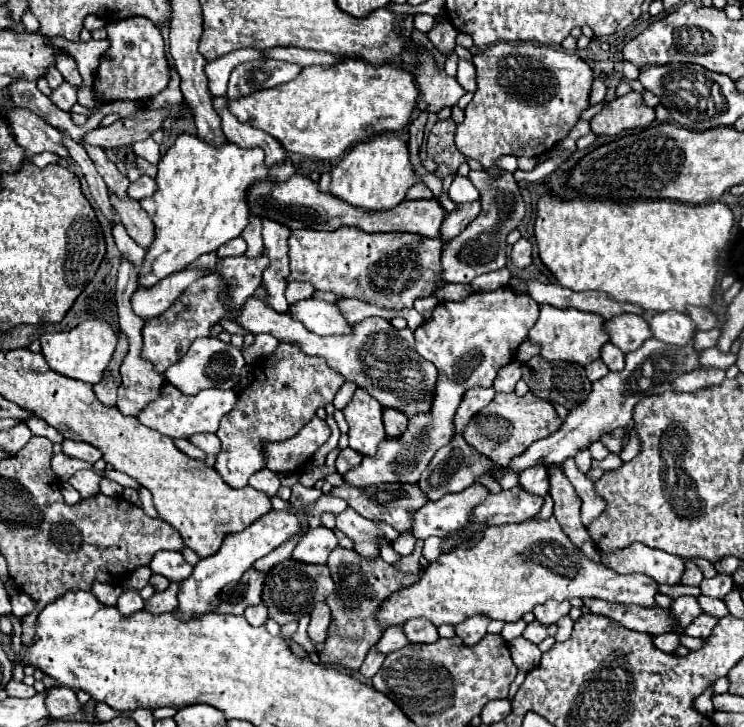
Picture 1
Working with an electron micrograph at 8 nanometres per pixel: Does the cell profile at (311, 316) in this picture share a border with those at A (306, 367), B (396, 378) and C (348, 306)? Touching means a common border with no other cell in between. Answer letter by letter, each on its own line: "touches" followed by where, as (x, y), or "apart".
A: apart
B: touches (315, 332)
C: touches (342, 315)

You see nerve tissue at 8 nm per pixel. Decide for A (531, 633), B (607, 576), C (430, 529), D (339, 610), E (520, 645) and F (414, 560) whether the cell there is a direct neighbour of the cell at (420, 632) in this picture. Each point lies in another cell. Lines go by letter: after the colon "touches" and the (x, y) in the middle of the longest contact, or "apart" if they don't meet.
A: apart
B: touches (421, 619)
C: apart
D: apart
E: apart
F: apart

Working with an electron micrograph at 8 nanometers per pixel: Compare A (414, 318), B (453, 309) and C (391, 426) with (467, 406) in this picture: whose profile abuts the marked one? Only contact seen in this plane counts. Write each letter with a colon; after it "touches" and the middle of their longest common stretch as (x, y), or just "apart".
A: apart
B: touches (460, 401)
C: apart

